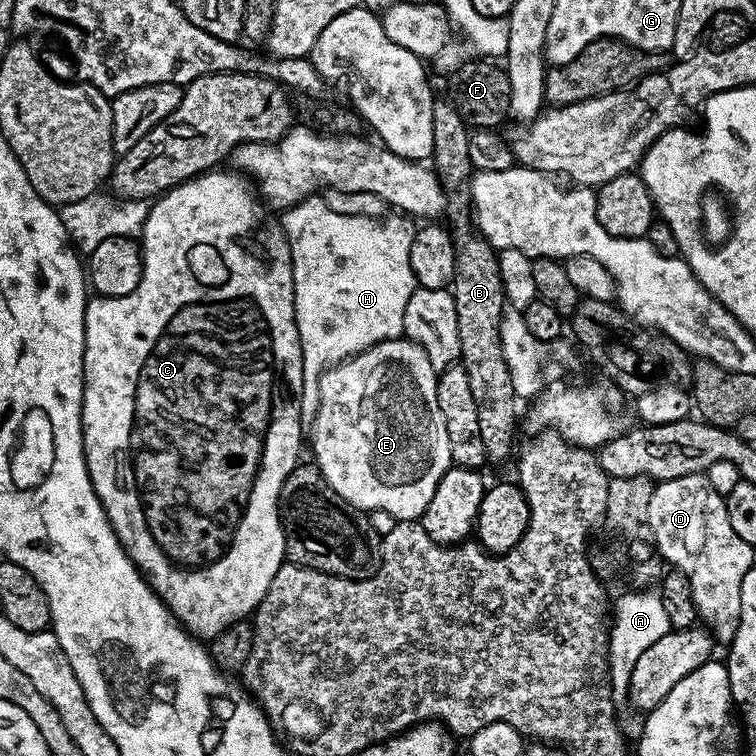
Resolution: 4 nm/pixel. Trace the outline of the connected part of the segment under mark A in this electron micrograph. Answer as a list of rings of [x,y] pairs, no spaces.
[[[628,590],[628,593],[616,604],[616,618],[610,622],[608,637],[608,675],[610,677],[610,695],[617,705],[623,706],[630,700],[630,674],[638,666],[645,650],[650,650],[658,638],[673,631],[666,606],[662,606],[659,595],[652,590]]]

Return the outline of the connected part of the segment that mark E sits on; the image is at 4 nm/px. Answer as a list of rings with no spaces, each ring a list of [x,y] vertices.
[[[407,338],[387,340],[381,344],[370,346],[366,351],[358,353],[357,356],[351,356],[349,360],[344,360],[341,364],[327,368],[320,375],[320,405],[315,418],[310,421],[312,452],[316,455],[314,463],[326,478],[328,485],[339,496],[346,498],[346,502],[372,514],[393,516],[398,522],[401,520],[419,521],[420,516],[426,510],[426,506],[430,506],[430,498],[434,498],[434,490],[438,490],[438,482],[442,482],[442,474],[446,474],[448,469],[453,467],[452,455],[450,454],[450,434],[446,434],[446,418],[442,418],[442,409],[438,407],[437,375],[437,369],[430,366],[430,358],[426,358],[426,352],[422,350],[422,346],[418,346],[413,340]]]

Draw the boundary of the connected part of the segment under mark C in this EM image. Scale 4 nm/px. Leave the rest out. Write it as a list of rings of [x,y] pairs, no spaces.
[[[209,170],[191,180],[185,180],[177,188],[171,188],[151,201],[148,217],[144,223],[142,233],[142,255],[144,257],[144,273],[138,282],[138,286],[130,294],[125,296],[97,296],[93,295],[84,306],[84,401],[82,402],[82,414],[80,421],[84,427],[84,457],[88,473],[92,479],[94,490],[102,502],[102,506],[108,515],[110,526],[118,538],[118,542],[126,550],[126,554],[136,563],[136,569],[144,573],[144,579],[149,586],[160,595],[160,600],[176,615],[176,621],[186,631],[204,642],[211,642],[215,636],[222,634],[226,626],[234,622],[251,617],[256,607],[266,598],[266,590],[270,590],[270,582],[274,574],[286,562],[284,550],[284,527],[280,524],[280,491],[282,482],[294,471],[300,456],[300,399],[304,389],[304,371],[302,370],[302,346],[298,338],[298,326],[296,325],[296,311],[294,310],[294,278],[292,277],[292,259],[290,258],[290,246],[284,233],[283,223],[276,220],[271,211],[266,207],[263,200],[255,191],[248,189],[249,181],[243,175],[235,171],[220,172],[224,170]]]

